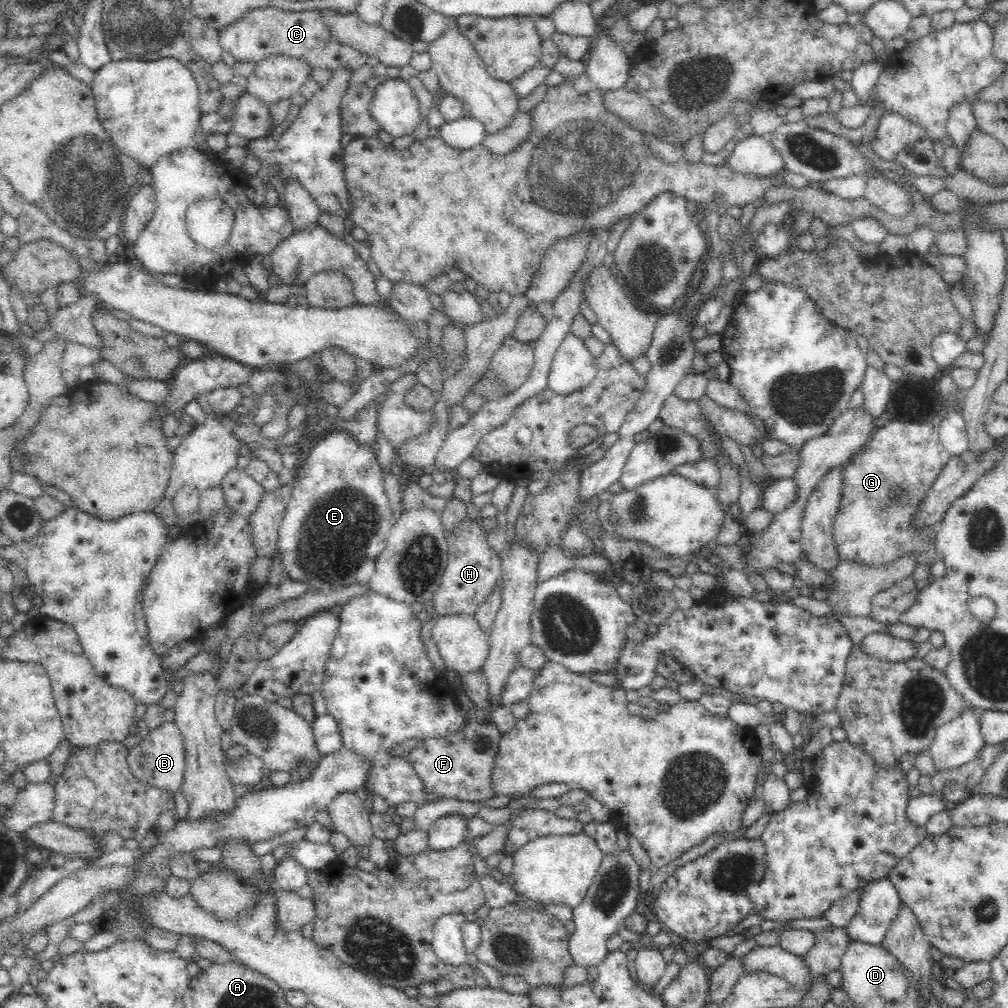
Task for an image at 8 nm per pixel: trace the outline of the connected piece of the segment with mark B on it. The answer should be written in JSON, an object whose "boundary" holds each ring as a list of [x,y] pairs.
{"boundary":[[[165,721],[161,726],[150,730],[139,744],[130,748],[127,761],[132,774],[145,785],[152,785],[170,791],[181,792],[185,774],[185,747],[182,736],[174,721]]]}

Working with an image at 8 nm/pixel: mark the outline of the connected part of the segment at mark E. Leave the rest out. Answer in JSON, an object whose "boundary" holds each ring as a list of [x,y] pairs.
{"boundary":[[[329,430],[323,436],[319,437],[310,450],[304,454],[300,460],[300,464],[295,469],[296,477],[294,480],[294,486],[292,488],[292,494],[290,502],[287,504],[284,518],[282,519],[277,542],[277,552],[282,555],[282,563],[284,563],[284,569],[288,571],[290,578],[294,580],[300,580],[310,587],[310,590],[318,590],[322,592],[328,592],[328,590],[338,590],[351,584],[359,582],[369,582],[369,579],[376,571],[376,562],[379,556],[384,551],[387,538],[390,529],[393,525],[393,513],[392,505],[384,493],[384,483],[382,468],[377,459],[377,450],[374,445],[368,445],[368,443],[362,443],[358,439],[354,438],[350,432],[342,430]]]}

